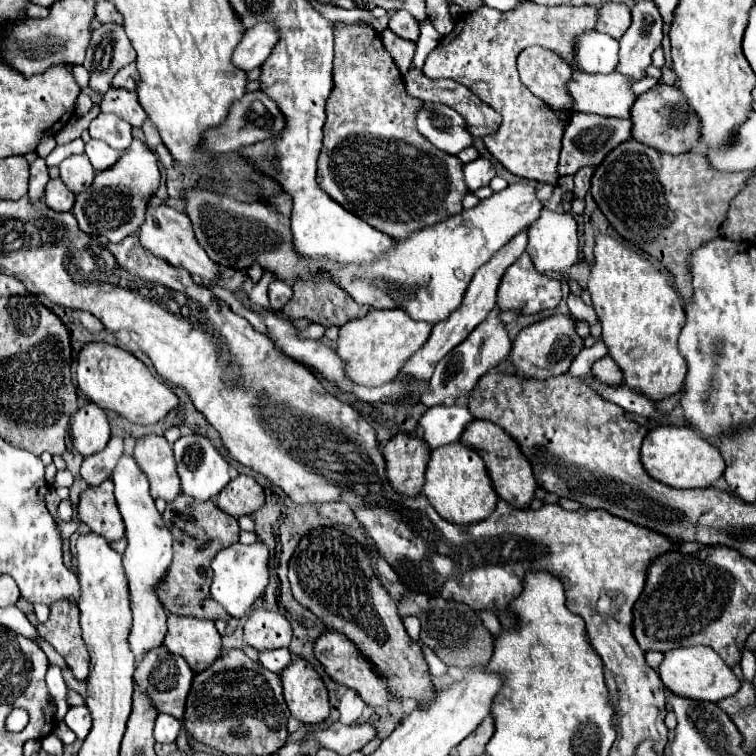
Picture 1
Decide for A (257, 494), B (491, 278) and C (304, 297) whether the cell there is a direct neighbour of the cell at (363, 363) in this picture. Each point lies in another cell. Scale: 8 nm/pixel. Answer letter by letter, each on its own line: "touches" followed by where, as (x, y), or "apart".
A: apart
B: touches (416, 352)
C: touches (355, 319)

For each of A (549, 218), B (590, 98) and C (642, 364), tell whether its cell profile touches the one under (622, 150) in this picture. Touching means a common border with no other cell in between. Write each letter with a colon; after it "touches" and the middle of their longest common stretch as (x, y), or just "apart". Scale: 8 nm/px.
A: apart
B: apart
C: touches (676, 290)

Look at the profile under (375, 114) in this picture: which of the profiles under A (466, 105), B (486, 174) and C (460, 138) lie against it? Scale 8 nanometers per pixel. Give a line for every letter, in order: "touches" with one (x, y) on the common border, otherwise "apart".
A: touches (408, 92)
B: touches (464, 179)
C: touches (428, 139)

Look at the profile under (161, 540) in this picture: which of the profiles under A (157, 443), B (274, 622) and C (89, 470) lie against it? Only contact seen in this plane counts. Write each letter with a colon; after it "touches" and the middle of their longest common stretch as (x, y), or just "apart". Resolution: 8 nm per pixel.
A: touches (144, 475)
B: apart
C: touches (115, 465)

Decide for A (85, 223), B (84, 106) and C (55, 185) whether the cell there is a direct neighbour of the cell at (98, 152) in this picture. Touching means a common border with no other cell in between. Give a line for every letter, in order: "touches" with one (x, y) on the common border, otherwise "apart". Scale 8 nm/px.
A: touches (111, 165)
B: apart
C: apart

